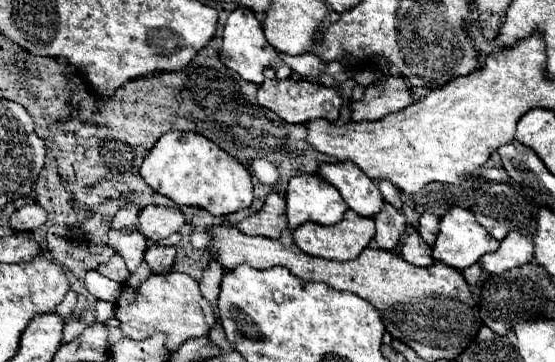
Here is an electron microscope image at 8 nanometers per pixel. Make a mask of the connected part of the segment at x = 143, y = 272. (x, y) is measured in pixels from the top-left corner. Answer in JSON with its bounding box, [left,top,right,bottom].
[127,262,151,286]

